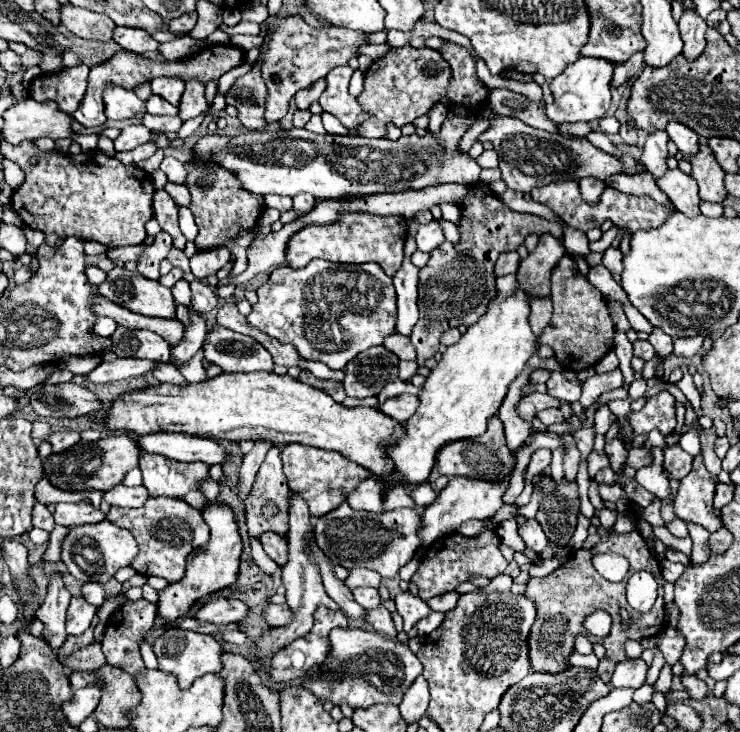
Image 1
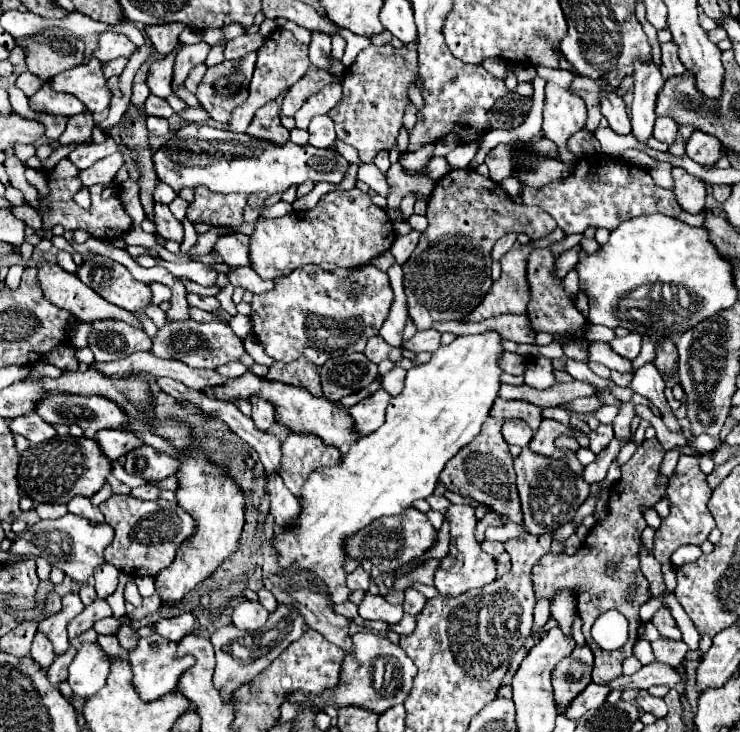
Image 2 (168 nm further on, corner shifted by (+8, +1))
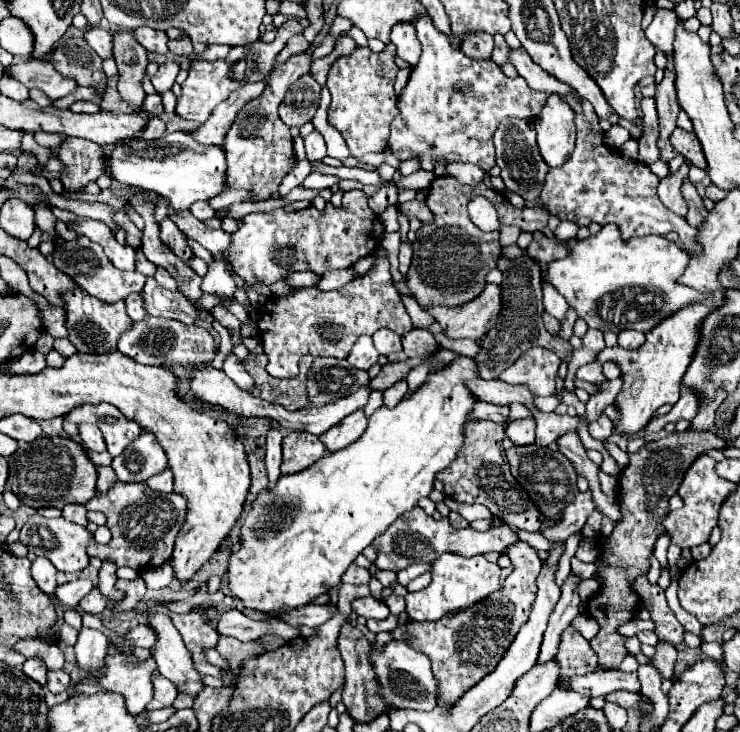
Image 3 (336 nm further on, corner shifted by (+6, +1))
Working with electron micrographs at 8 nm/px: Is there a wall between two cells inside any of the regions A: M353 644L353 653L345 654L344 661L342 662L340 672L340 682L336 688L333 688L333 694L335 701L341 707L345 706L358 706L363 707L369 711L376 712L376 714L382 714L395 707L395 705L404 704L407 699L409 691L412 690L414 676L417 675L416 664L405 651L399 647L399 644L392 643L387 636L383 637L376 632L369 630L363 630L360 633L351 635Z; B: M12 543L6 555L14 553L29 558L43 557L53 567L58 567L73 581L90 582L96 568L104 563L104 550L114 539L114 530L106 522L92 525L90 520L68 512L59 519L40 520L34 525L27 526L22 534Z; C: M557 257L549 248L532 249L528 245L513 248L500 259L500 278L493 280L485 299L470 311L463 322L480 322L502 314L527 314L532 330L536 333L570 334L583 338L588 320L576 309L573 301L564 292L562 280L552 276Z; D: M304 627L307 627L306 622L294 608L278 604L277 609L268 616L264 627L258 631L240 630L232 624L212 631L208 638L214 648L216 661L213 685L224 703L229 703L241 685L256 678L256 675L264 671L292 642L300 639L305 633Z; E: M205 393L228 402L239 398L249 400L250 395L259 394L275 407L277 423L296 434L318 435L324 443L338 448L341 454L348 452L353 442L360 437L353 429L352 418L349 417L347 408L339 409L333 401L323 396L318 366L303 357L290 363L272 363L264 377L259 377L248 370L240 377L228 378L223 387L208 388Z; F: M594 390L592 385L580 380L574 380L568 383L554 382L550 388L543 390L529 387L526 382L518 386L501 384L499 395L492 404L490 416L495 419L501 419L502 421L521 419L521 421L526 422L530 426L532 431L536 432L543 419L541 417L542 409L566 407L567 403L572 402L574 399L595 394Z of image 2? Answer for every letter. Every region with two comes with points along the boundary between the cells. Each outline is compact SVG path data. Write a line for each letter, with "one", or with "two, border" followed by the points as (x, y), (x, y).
A: one
B: one
C: two, border (533, 250), (527, 255), (525, 266), (526, 282), (529, 287), (526, 305), (527, 313)
D: one
E: two, border (262, 377), (267, 380), (278, 380), (295, 386), (303, 386), (316, 396), (323, 396)
F: two, border (497, 397), (524, 400), (541, 409)

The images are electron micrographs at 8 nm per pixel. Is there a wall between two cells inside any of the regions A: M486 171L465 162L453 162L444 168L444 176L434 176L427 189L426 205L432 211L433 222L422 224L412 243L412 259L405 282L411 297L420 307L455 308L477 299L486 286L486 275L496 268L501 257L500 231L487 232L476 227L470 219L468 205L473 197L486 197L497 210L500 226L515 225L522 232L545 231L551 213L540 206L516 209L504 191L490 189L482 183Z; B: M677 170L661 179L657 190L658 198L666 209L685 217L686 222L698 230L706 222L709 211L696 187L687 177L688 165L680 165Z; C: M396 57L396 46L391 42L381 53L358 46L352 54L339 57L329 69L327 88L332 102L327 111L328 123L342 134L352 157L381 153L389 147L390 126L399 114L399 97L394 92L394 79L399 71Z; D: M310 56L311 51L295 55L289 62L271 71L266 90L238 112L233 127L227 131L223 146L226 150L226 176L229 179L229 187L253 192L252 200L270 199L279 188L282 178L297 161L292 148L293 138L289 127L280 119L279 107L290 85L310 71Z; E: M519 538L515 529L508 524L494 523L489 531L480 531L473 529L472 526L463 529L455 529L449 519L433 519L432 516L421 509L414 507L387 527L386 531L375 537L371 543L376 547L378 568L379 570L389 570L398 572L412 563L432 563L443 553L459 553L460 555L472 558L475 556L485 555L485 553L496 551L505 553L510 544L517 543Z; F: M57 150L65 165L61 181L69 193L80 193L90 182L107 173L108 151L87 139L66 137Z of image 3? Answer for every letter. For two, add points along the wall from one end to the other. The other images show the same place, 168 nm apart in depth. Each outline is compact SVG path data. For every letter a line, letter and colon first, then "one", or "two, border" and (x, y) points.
A: two, border (444, 175), (453, 176), (463, 184), (473, 185), (481, 182)
B: two, border (687, 177), (681, 186), (683, 198), (688, 205), (685, 216)
C: one
D: one
E: one
F: one

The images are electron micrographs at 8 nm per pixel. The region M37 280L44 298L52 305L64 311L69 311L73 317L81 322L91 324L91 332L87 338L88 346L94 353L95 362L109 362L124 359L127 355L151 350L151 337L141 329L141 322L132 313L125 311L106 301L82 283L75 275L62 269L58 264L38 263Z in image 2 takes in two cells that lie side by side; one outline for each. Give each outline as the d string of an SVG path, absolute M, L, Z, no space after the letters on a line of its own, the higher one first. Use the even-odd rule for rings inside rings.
M38 263L37 280L46 300L50 301L52 305L59 307L59 309L69 311L73 317L77 317L81 322L90 323L91 321L101 319L119 319L119 321L124 321L125 323L129 323L129 325L141 327L140 320L132 313L106 301L93 289L90 289L88 285L82 283L82 280L76 277L76 274L72 275L72 273L62 269L58 264Z
M119 319L91 321L88 346L95 362L124 359L127 355L151 350L151 337L141 327L135 327Z

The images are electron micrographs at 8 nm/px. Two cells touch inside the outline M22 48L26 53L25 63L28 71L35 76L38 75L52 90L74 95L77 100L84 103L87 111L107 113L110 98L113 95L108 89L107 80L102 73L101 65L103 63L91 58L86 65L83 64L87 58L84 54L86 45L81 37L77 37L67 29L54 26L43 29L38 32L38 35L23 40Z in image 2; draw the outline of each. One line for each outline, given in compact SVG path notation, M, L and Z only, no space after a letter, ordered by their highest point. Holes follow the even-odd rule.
M56 26L23 40L28 71L46 82L54 75L79 67L86 61L86 45L81 37Z
M91 58L88 63L64 71L46 80L50 88L58 93L74 95L92 113L107 113L112 92L102 73L102 62Z

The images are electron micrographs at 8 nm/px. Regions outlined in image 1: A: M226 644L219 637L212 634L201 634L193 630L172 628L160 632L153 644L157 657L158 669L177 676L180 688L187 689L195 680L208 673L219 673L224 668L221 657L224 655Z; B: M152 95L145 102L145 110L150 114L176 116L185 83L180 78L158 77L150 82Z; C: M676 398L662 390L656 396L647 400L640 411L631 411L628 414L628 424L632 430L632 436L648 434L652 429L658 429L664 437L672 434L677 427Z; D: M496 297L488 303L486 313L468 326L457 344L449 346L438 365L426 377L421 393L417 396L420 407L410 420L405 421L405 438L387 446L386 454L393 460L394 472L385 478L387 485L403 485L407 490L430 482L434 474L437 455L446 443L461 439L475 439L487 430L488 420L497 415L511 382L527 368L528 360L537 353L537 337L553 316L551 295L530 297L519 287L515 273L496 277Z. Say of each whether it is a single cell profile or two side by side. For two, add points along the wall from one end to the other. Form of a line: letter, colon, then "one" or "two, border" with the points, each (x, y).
A: one
B: two, border (152, 93), (161, 95), (176, 107)
C: one
D: two, border (531, 297), (529, 326), (537, 336)

